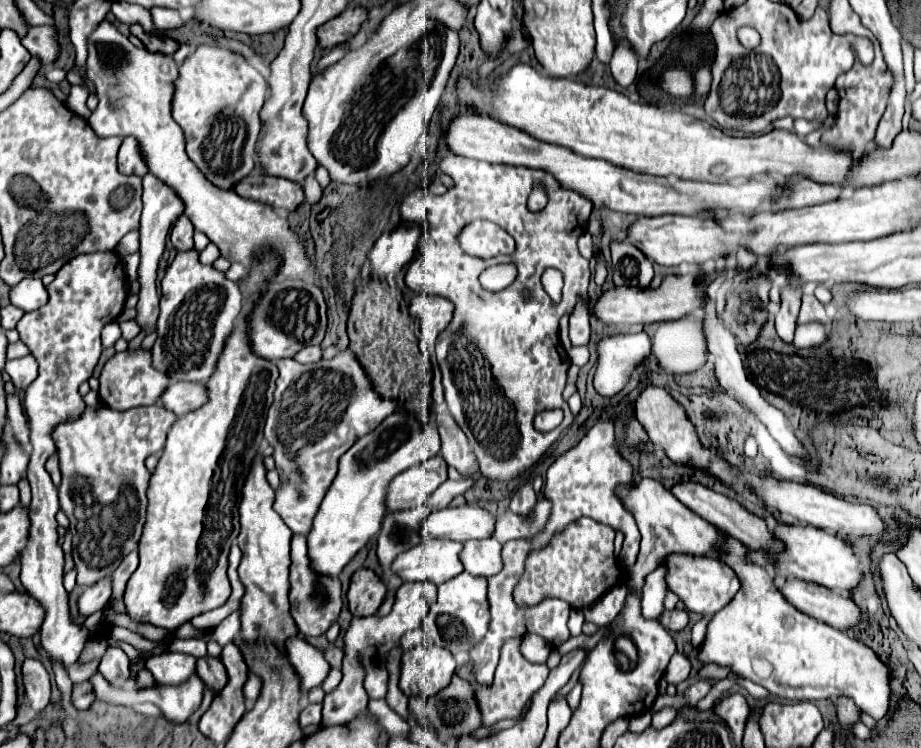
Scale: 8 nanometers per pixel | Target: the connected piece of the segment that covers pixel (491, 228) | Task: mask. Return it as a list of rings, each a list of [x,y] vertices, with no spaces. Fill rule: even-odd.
[[[473,220],[457,236],[461,250],[477,258],[493,258],[497,254],[511,254],[515,250],[515,240],[497,224],[489,220]]]

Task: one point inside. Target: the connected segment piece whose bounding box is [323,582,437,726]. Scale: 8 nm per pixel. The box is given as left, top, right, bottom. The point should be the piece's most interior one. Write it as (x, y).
(371, 638)

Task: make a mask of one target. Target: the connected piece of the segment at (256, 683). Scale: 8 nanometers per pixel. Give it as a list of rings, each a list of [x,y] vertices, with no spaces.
[[[249,672],[247,676],[247,682],[243,686],[243,694],[245,694],[245,708],[251,710],[251,706],[255,704],[257,696],[259,696],[259,690],[261,690],[261,678],[255,676],[253,672]]]

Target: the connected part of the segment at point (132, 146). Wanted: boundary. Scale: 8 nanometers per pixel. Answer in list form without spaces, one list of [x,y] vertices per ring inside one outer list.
[[[129,136],[123,140],[123,144],[119,148],[117,168],[121,174],[137,174],[137,176],[147,174],[145,164],[141,164],[141,156],[137,156],[137,140],[133,140]]]

